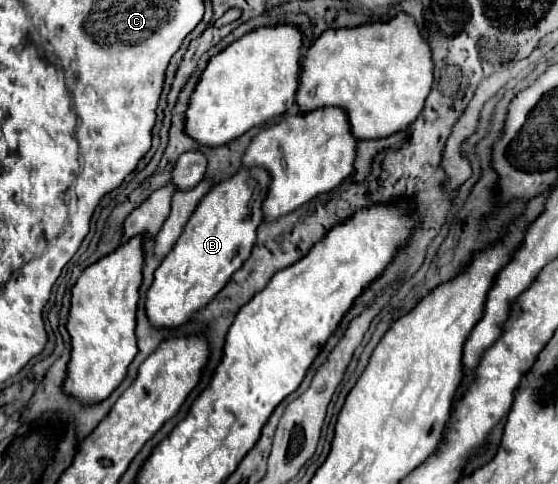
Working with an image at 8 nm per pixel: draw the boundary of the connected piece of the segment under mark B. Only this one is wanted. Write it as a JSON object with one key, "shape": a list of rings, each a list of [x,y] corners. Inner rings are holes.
{"shape":[[[242,167],[234,177],[216,183],[204,195],[180,239],[156,269],[154,283],[146,293],[146,317],[154,329],[174,329],[192,321],[242,267],[254,247],[256,229],[262,223],[260,203],[268,181],[264,169]]]}

